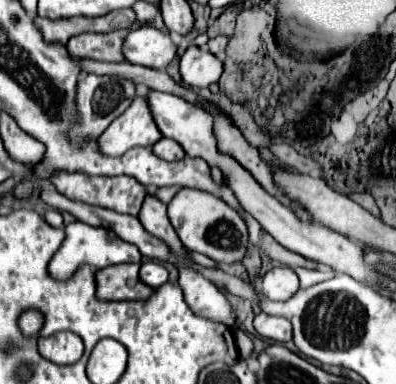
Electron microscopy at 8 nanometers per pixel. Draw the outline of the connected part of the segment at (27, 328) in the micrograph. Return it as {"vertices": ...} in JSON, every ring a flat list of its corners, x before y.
{"vertices":[[26,310,18,318,18,326,21,332,26,336,36,336,42,328,44,316,38,310]]}

